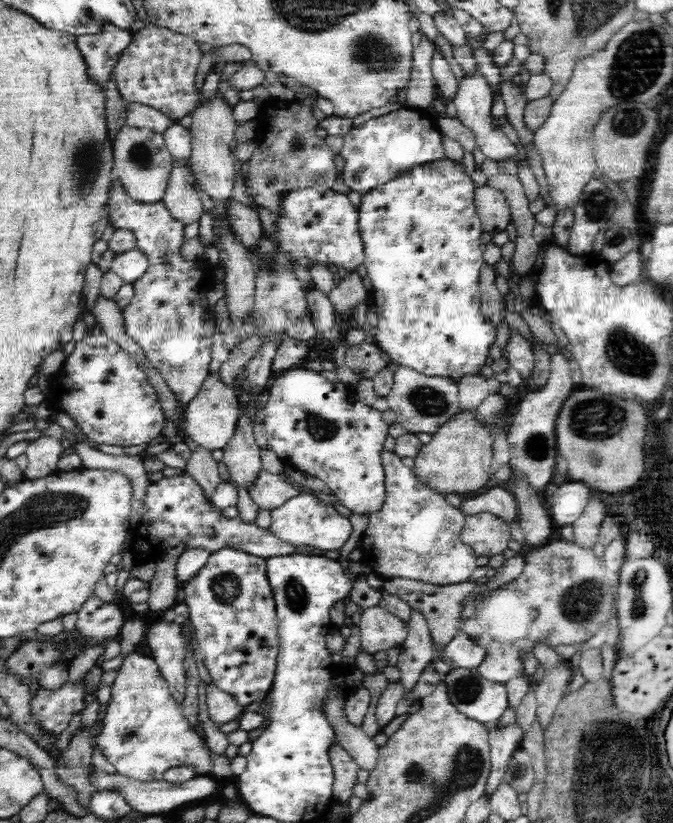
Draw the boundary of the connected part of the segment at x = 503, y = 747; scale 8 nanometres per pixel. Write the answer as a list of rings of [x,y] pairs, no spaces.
[[[516,723],[506,728],[487,724],[491,746],[491,768],[484,788],[484,797],[489,798],[503,783],[512,754],[520,748],[524,731]]]

